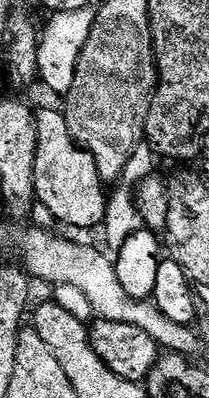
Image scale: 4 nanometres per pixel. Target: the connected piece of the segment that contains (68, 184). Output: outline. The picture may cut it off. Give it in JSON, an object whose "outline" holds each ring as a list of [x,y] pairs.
{"outline":[[[38,109],[35,112],[37,147],[34,165],[37,202],[52,211],[62,225],[88,228],[103,223],[106,218],[108,195],[94,157],[76,144],[61,110]]]}

